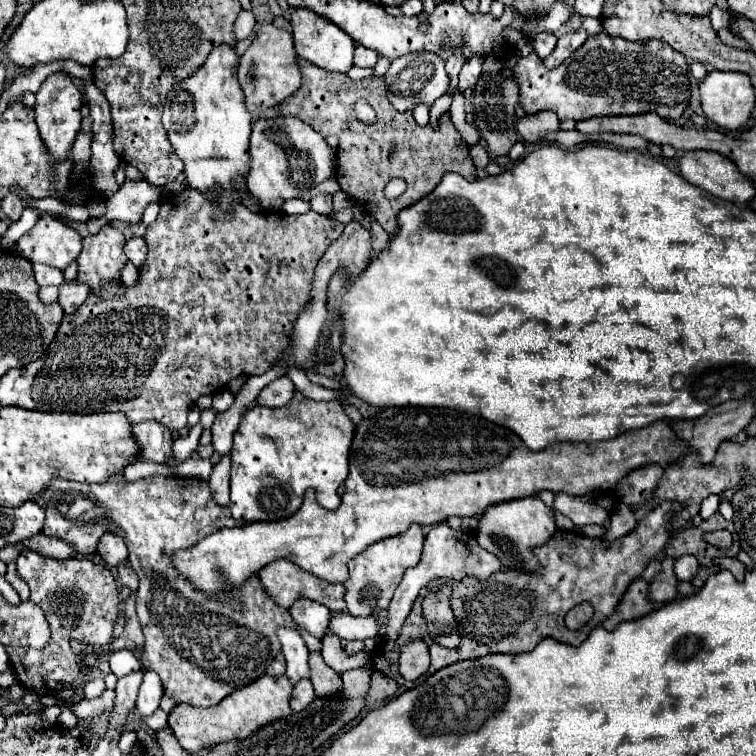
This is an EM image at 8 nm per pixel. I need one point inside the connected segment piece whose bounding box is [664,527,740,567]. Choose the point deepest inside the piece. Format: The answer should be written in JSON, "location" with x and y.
{"location":[689,541]}

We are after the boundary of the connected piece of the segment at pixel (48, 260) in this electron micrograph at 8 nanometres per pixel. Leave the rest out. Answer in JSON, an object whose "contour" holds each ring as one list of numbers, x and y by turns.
{"contour":[[42,215,36,225,20,237,16,251,32,263,44,263,64,271,82,251,80,235,60,219]]}

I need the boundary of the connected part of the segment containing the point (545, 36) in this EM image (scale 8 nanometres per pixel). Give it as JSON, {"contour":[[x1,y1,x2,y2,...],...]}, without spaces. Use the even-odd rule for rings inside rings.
{"contour":[[538,33,532,39,532,47,534,47,534,53,540,59,546,59,552,53,552,49,556,47,556,35,552,35,552,33]]}

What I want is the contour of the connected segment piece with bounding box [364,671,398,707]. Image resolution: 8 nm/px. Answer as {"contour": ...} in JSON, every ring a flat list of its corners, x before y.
{"contour":[[372,671,372,683,370,689,366,691,366,705,374,707,376,703,388,701,394,697,398,689,398,683,394,683,394,679,386,679,384,675,378,675,378,671]]}

